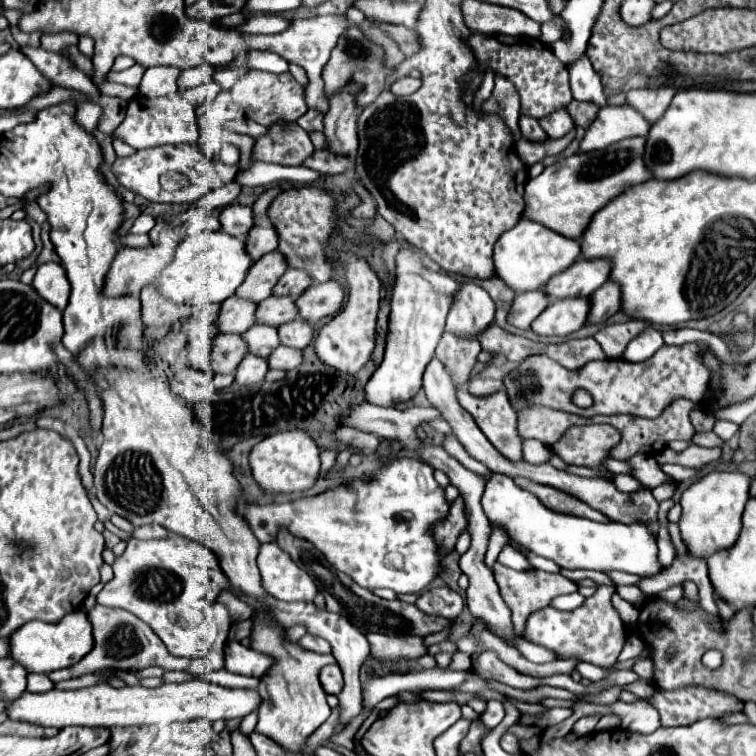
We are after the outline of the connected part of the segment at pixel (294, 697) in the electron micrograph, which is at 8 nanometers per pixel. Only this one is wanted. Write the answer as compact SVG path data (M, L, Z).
M254 607L250 647L274 659L274 665L260 677L258 693L262 693L262 705L258 709L254 731L274 739L292 753L300 753L308 735L330 717L330 705L326 703L326 693L318 681L318 673L324 665L334 663L334 657L310 653L290 641L286 637L286 627L272 617L268 607Z

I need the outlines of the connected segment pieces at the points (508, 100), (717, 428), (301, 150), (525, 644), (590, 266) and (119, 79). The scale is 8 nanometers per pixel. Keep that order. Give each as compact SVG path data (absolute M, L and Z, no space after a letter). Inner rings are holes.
M500 73L496 75L496 85L492 91L492 97L484 101L482 109L486 113L500 113L506 121L506 125L514 131L514 139L520 139L520 129L518 129L518 117L520 117L520 101L518 101L518 91L514 89L514 83L508 77L502 77Z
M716 420L713 432L724 441L731 439L739 431L739 425L726 420Z
M276 121L254 145L256 161L278 165L302 165L312 153L312 141L296 121Z
M518 636L512 642L522 655L533 663L542 664L557 658L551 651L542 646L530 643L523 637Z
M580 259L570 269L554 275L542 291L552 299L590 297L590 293L594 293L594 289L598 289L602 281L608 281L608 273L610 261L606 259Z
M132 65L130 69L124 69L124 71L110 71L106 75L108 81L114 81L114 83L122 83L122 85L128 85L128 87L138 87L140 85L140 79L144 75L144 67L142 65Z

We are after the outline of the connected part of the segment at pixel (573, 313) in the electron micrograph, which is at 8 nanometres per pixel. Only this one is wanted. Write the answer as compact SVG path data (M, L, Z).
M570 299L570 301L554 301L550 303L532 323L532 331L538 335L570 335L574 331L578 331L588 315L588 299Z

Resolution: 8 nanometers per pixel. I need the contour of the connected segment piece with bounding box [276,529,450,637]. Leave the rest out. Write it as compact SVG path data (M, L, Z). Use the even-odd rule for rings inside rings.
M288 529L278 531L276 543L282 545L282 549L292 557L292 561L298 567L302 567L304 571L310 573L310 577L314 579L318 591L326 597L326 609L334 611L334 613L340 613L352 625L358 625L358 627L362 627L366 631L384 633L384 635L418 635L418 637L440 633L446 627L450 627L450 621L444 619L444 617L426 615L416 605L408 605L404 601L386 601L386 599L376 597L368 589L362 589L360 585L350 581L350 577L346 577L344 573L338 573L338 569L328 565L326 557L322 557L322 553L318 553L318 549L314 545L310 545L310 541L294 537Z

